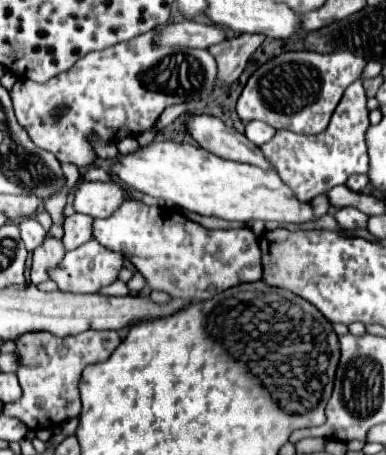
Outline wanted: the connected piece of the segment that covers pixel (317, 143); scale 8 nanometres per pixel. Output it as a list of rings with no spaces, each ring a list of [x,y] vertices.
[[[361,81],[351,83],[339,101],[329,127],[319,135],[301,135],[287,129],[275,133],[275,137],[261,147],[267,161],[281,175],[283,183],[289,185],[295,197],[303,203],[311,201],[319,193],[343,185],[355,173],[369,173],[369,155],[365,145],[365,131],[369,127],[367,97]]]

